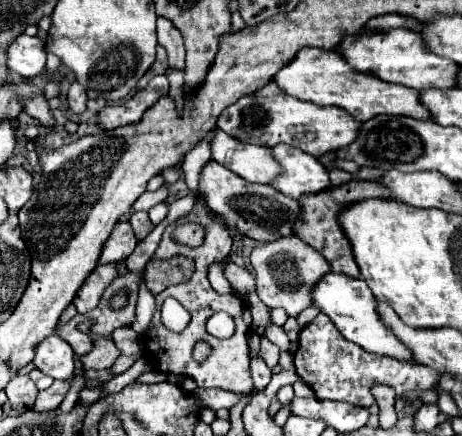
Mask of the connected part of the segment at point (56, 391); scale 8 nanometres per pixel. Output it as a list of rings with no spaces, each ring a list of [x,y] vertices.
[[[73,378],[71,380],[55,380],[47,390],[41,390],[37,394],[33,410],[35,412],[51,412],[51,410],[55,410],[63,402],[63,398],[69,392],[69,388],[73,386],[73,382],[75,382]]]

